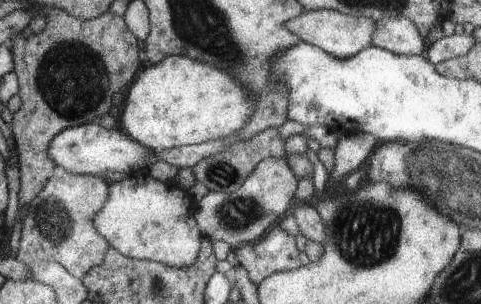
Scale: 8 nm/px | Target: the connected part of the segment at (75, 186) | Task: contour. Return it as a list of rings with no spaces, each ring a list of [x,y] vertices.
[[[63,174],[61,178],[51,178],[41,192],[37,192],[33,204],[23,210],[21,236],[17,242],[17,260],[25,266],[31,262],[55,262],[69,276],[81,280],[89,268],[97,266],[105,250],[111,248],[105,238],[93,226],[93,214],[105,204],[109,196],[107,178],[97,176],[75,176]]]

